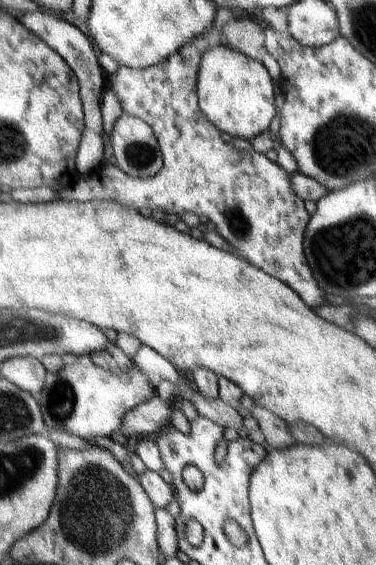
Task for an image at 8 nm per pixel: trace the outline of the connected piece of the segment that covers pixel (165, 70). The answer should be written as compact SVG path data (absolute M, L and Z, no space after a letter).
M192 41L185 43L180 51L176 51L158 65L146 69L132 69L119 65L116 73L107 74L106 84L112 87L123 111L139 117L153 129L163 155L162 169L152 177L136 178L130 177L118 166L108 163L78 182L74 182L72 186L60 189L59 197L76 202L110 199L120 201L120 205L128 205L130 209L136 209L136 211L162 209L166 213L178 213L180 216L187 211L198 214L204 220L210 220L216 225L215 231L233 247L240 258L283 281L308 307L315 309L325 305L324 295L327 293L324 293L324 289L320 289L318 282L312 277L312 270L307 264L303 250L304 234L311 218L304 206L305 201L292 191L291 175L278 163L272 162L266 154L258 153L253 149L242 151L230 143L225 143L220 137L221 131L218 131L216 126L204 117L204 113L198 107L196 95L201 57L200 49Z

